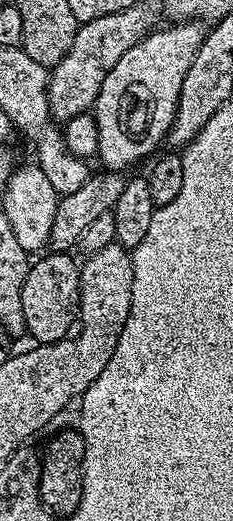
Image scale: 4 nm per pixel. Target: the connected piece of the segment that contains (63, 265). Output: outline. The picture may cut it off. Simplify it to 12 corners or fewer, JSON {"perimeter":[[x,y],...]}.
{"perimeter":[[42,254],[23,281],[28,338],[58,343],[81,309],[81,268]]}

